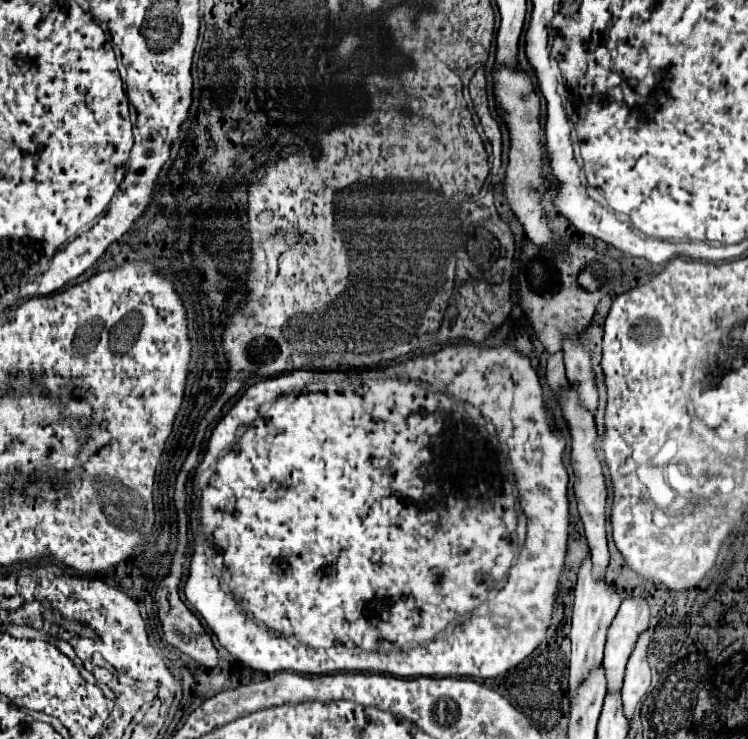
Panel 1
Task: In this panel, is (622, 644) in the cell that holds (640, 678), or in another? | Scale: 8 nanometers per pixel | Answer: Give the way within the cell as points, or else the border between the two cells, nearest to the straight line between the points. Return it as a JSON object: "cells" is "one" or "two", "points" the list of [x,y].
{"cells":"two","points":[[622,690],[627,661],[629,660],[629,657],[632,655],[634,644],[637,642],[638,636],[641,635],[642,632],[648,630]]}

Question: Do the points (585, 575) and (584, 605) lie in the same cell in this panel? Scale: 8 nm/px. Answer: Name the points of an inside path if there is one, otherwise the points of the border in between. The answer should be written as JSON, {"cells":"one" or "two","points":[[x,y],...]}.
{"cells":"one","points":[[587,590]]}

